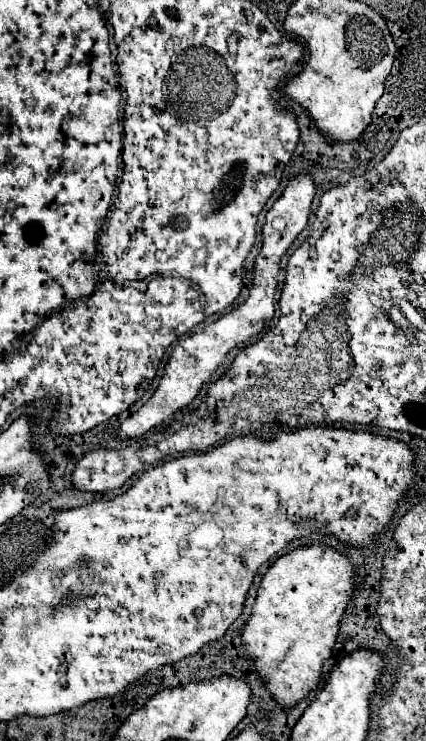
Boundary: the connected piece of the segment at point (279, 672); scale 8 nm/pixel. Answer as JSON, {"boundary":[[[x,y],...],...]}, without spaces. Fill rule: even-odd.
{"boundary":[[[324,544],[296,548],[280,556],[264,574],[252,614],[246,626],[242,628],[242,648],[244,654],[252,660],[254,672],[264,680],[272,700],[280,708],[292,708],[302,698],[306,698],[312,688],[316,688],[322,668],[326,660],[332,656],[332,648],[338,636],[338,624],[352,590],[354,570],[350,560],[336,550],[328,550]]]}

